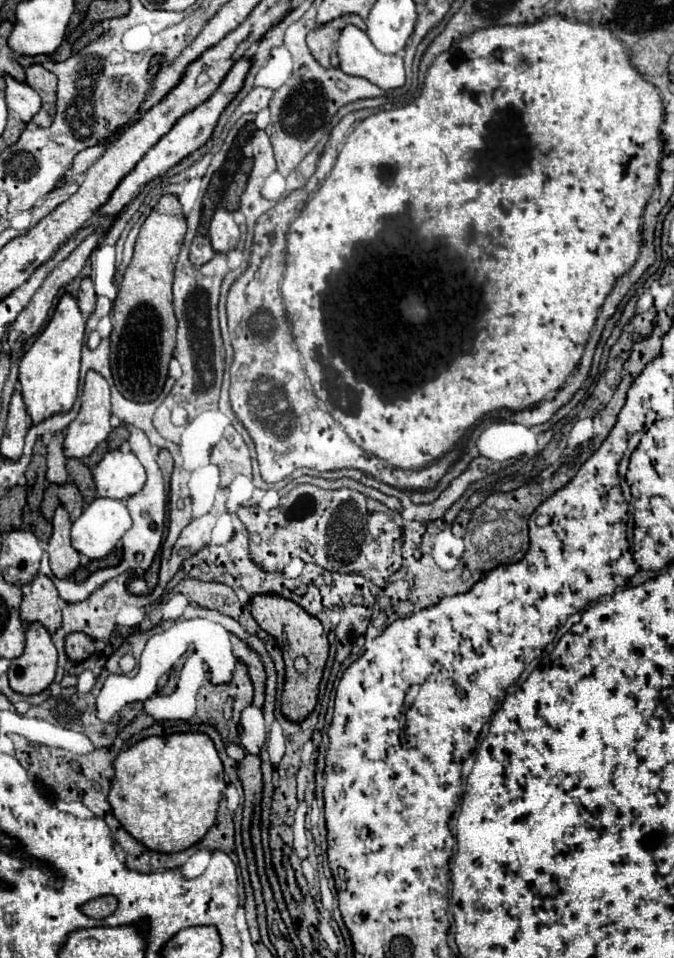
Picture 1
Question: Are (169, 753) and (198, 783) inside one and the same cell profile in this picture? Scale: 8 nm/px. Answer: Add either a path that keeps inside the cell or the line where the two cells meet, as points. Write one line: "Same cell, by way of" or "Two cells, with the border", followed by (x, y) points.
Same cell, by way of (173, 768), (186, 794)

